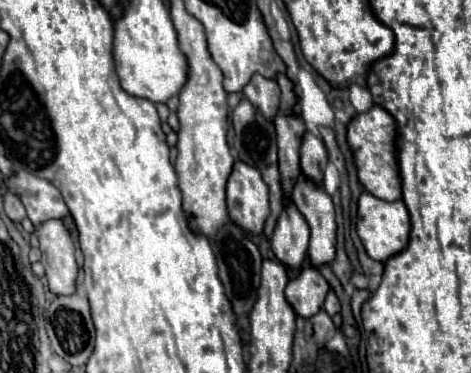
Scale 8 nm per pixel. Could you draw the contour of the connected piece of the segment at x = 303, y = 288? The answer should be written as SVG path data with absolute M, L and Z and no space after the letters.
M306 266L298 272L296 278L288 282L286 298L296 314L310 318L322 308L328 290L330 286L322 278L322 274L314 266Z

